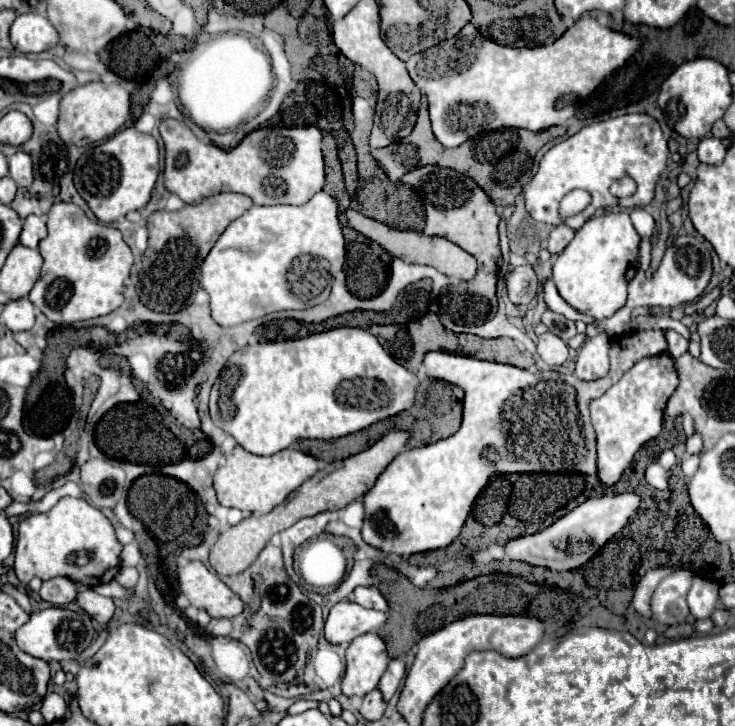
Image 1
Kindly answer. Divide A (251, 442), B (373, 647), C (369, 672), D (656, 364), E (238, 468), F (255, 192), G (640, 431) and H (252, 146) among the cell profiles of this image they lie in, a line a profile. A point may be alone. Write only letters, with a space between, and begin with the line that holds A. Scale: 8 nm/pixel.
A
B C
D G
E
F H

